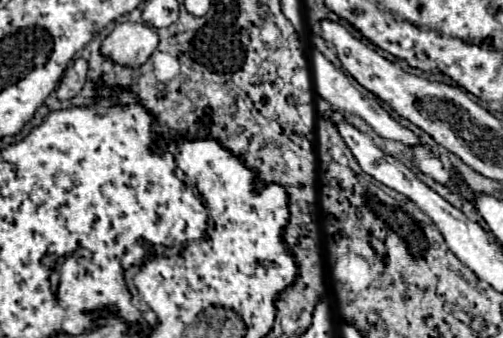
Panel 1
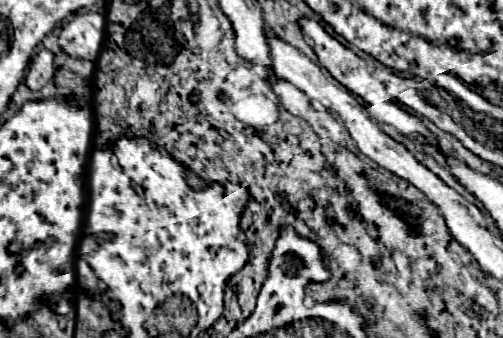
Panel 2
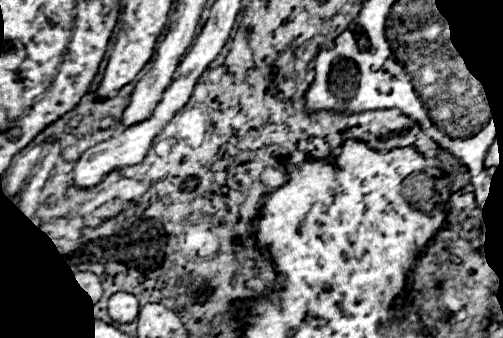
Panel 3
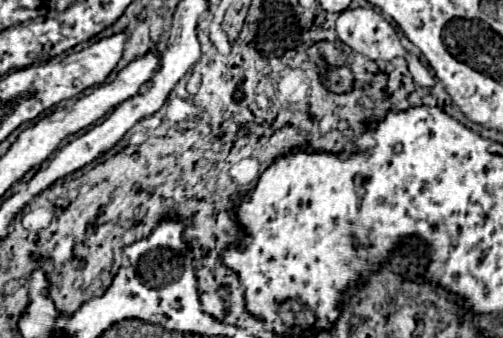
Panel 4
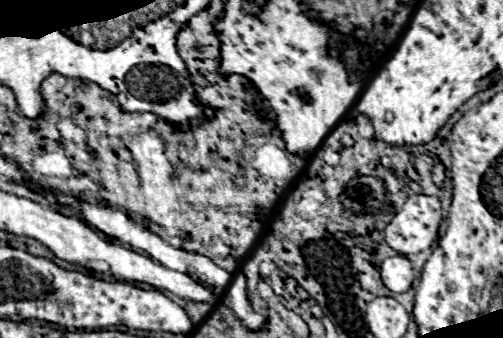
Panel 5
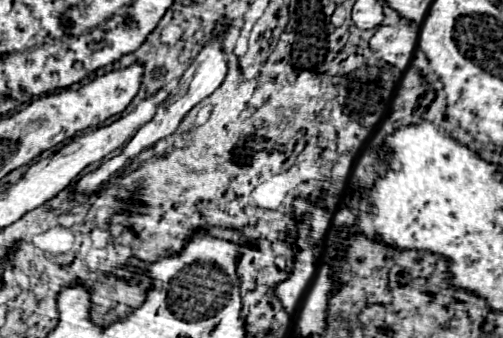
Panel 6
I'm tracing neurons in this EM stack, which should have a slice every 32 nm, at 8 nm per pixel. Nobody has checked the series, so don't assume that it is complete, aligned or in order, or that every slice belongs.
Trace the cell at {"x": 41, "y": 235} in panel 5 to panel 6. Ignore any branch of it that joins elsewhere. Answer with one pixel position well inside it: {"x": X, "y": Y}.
{"x": 47, "y": 177}

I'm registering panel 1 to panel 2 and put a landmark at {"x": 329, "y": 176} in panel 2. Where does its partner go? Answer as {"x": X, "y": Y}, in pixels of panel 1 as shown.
{"x": 332, "y": 194}

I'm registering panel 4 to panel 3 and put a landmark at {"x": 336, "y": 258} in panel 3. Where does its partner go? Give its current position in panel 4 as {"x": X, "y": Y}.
{"x": 334, "y": 209}

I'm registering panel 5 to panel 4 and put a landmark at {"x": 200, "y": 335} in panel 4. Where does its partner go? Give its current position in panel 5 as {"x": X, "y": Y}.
{"x": 162, "y": 15}

